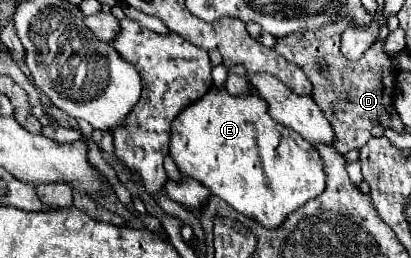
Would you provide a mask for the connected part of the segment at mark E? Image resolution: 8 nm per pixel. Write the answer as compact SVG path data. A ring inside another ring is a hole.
M225 88L209 90L195 106L183 110L179 120L173 122L169 154L183 176L199 180L211 190L211 194L223 198L231 208L243 216L263 224L265 228L277 228L283 220L305 202L317 198L325 190L327 174L323 160L309 142L303 142L299 134L287 130L283 124L269 116L267 102L257 94L231 96Z

